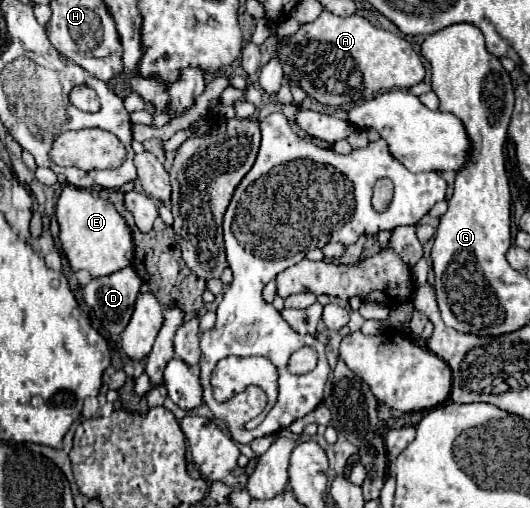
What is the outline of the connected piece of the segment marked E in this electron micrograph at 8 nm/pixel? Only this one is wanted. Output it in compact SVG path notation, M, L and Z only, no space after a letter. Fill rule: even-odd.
M66 186L56 202L56 218L60 224L60 242L74 272L88 270L92 276L108 276L126 266L132 266L132 230L110 200L96 198L90 190Z

